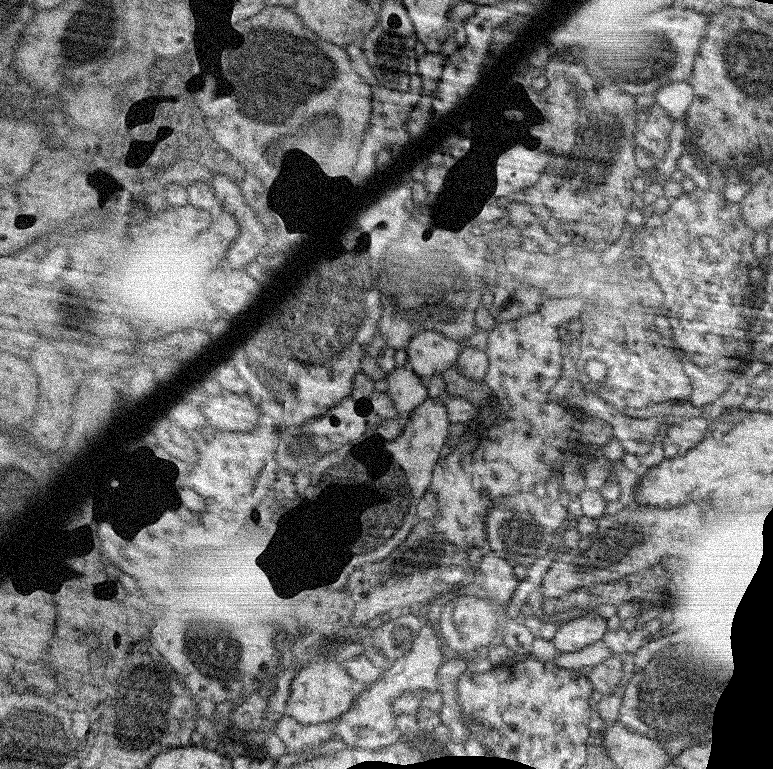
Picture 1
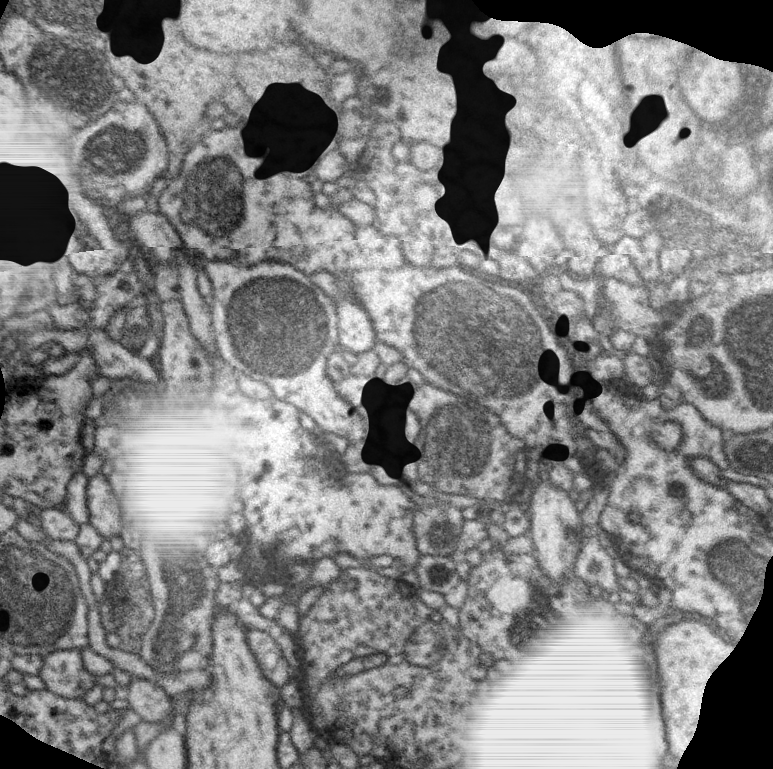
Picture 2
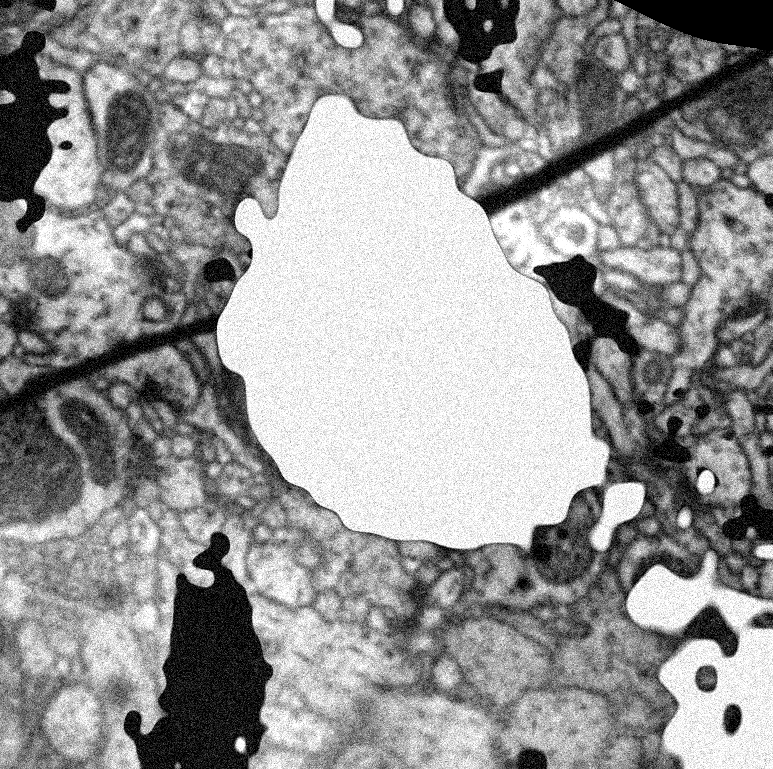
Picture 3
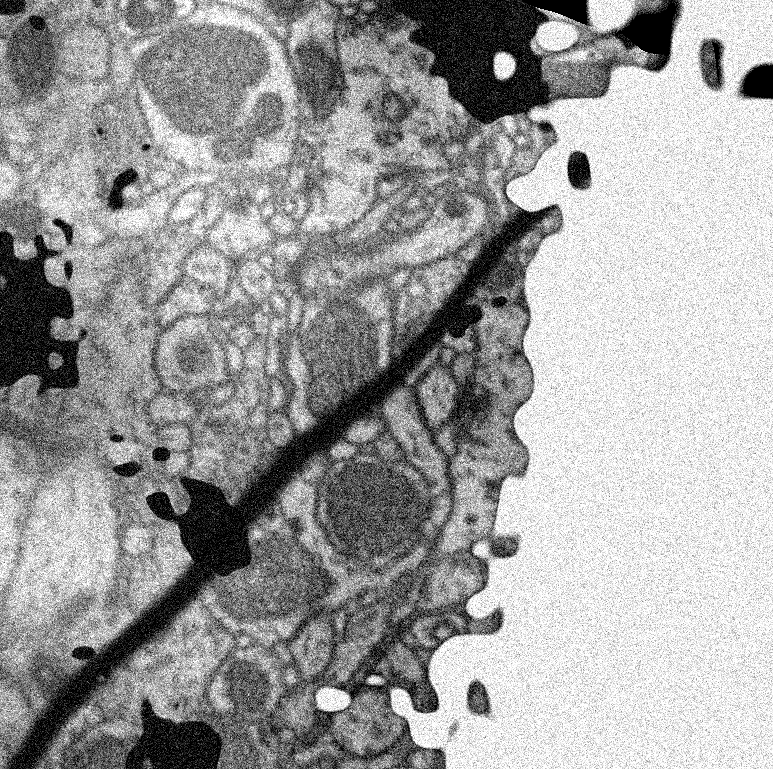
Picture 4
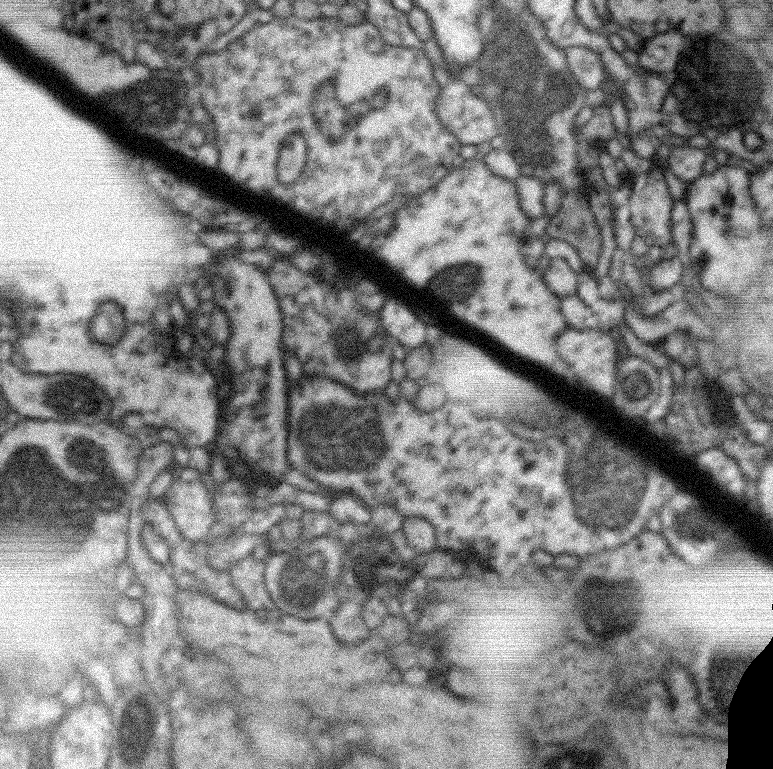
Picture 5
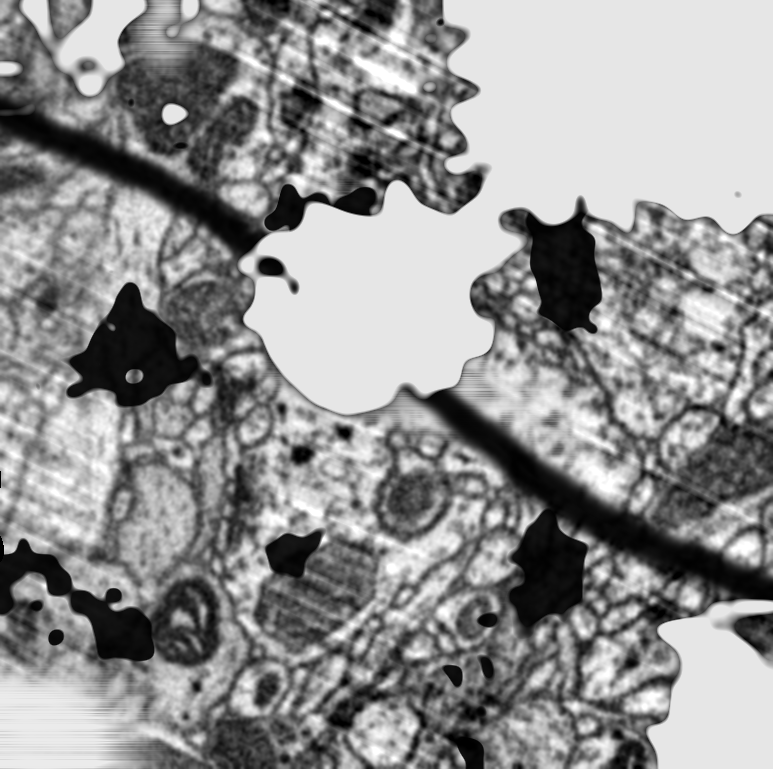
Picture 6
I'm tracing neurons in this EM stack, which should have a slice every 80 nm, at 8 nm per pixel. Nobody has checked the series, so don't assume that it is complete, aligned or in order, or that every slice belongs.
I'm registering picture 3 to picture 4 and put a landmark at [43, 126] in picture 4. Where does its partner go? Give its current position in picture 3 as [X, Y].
[31, 637]

